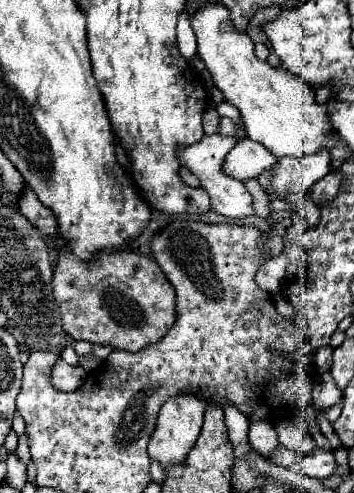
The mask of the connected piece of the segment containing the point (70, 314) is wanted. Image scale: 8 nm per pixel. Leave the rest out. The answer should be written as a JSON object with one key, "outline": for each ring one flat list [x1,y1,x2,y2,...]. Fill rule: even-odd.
{"outline":[[67,244,59,250,53,294,63,318,63,330,91,344,111,346,113,350,139,352,159,342,175,322,175,290,155,260,137,252,101,254,93,264,79,262]]}

